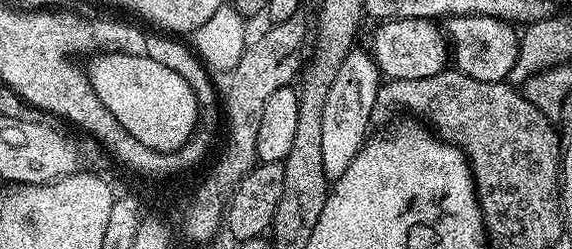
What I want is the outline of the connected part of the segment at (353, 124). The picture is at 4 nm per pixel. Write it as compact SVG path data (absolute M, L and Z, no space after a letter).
M368 49L350 50L343 64L339 64L339 72L335 72L335 81L327 92L327 104L323 106L323 172L326 178L343 177L351 160L355 160L370 137L369 121L373 118L373 110L378 109L377 91L382 85L383 75Z

